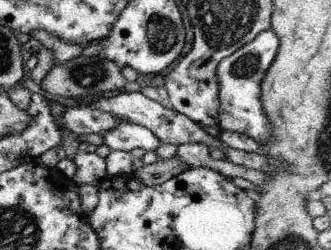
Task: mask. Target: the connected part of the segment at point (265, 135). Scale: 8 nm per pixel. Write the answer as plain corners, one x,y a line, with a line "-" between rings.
268,31
260,32
254,40
218,62
215,78
218,86
217,129
235,134
242,134
256,142
259,146
266,145
271,138
271,123
263,114
261,106
261,83
266,70
274,61
278,51
278,38

